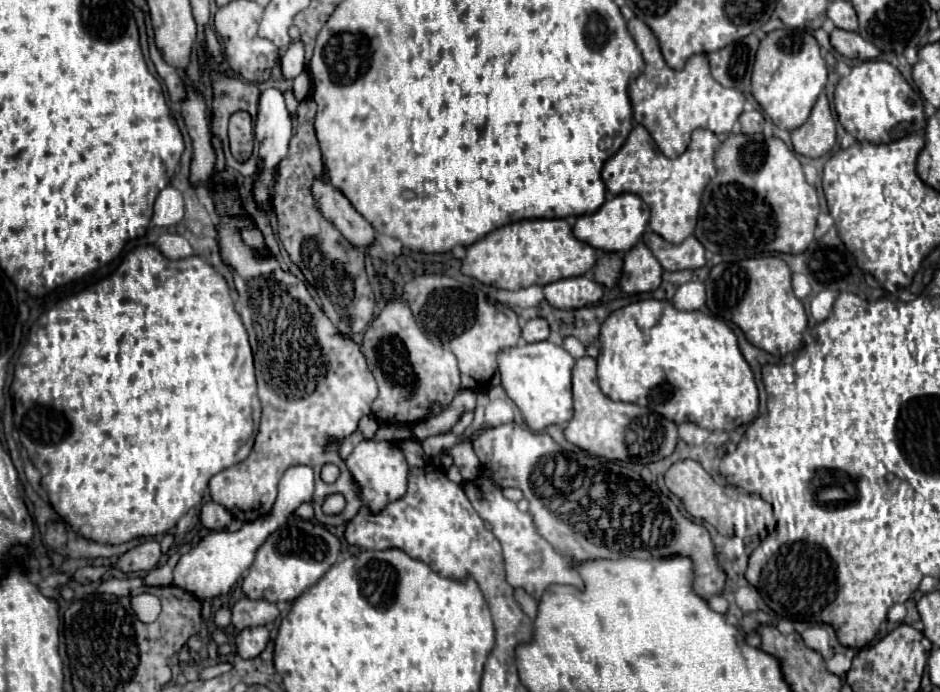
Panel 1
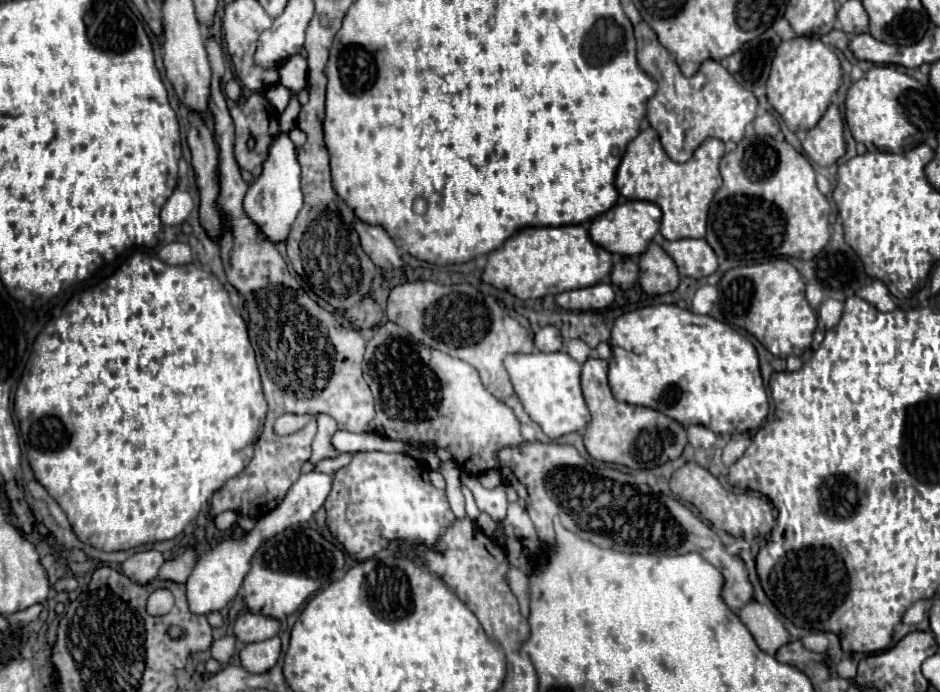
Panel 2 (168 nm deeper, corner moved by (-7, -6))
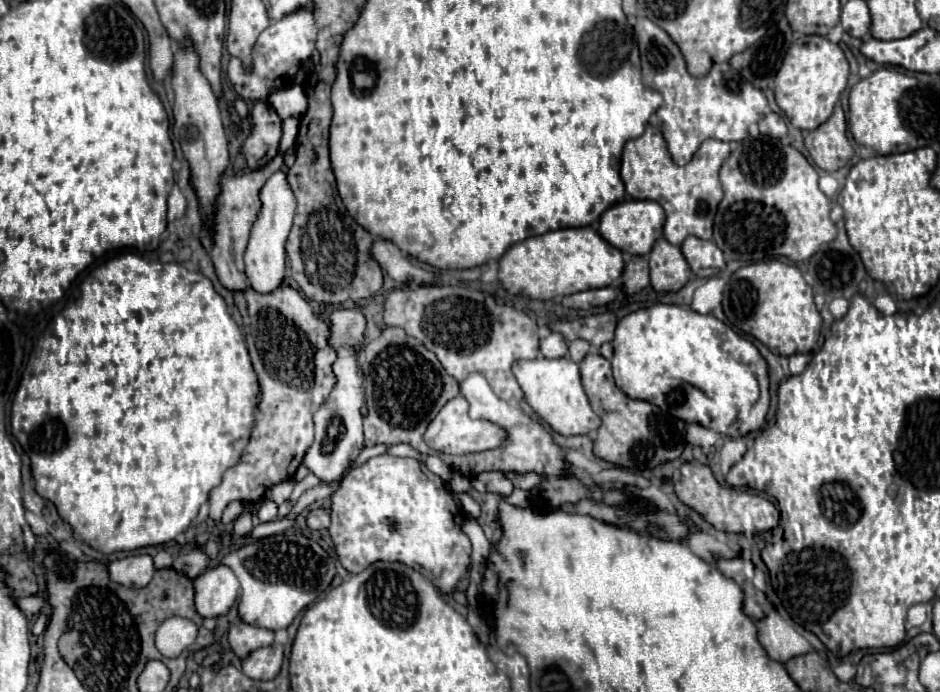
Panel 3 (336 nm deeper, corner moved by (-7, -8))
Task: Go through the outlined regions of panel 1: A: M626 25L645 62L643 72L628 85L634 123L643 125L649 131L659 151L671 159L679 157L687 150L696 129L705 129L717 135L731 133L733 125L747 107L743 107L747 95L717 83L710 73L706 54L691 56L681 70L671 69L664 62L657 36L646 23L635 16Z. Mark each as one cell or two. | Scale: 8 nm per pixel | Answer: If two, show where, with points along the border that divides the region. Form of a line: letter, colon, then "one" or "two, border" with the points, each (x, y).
A: one

